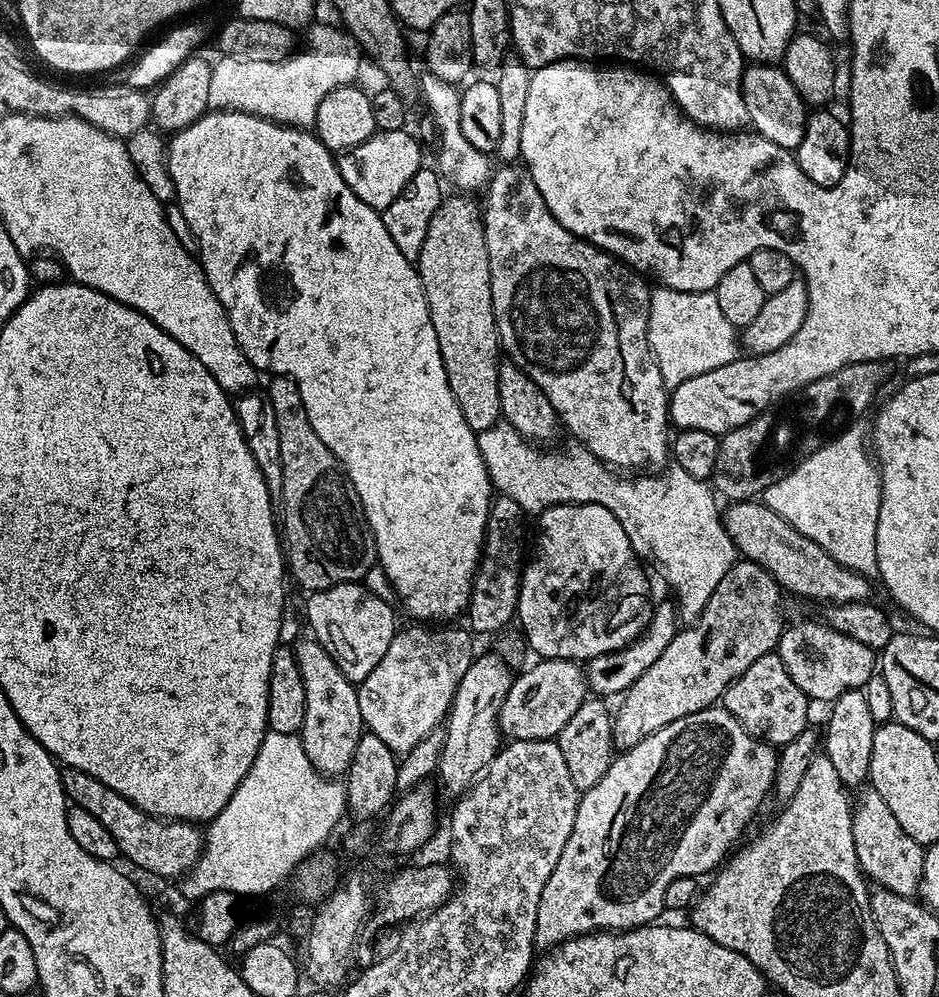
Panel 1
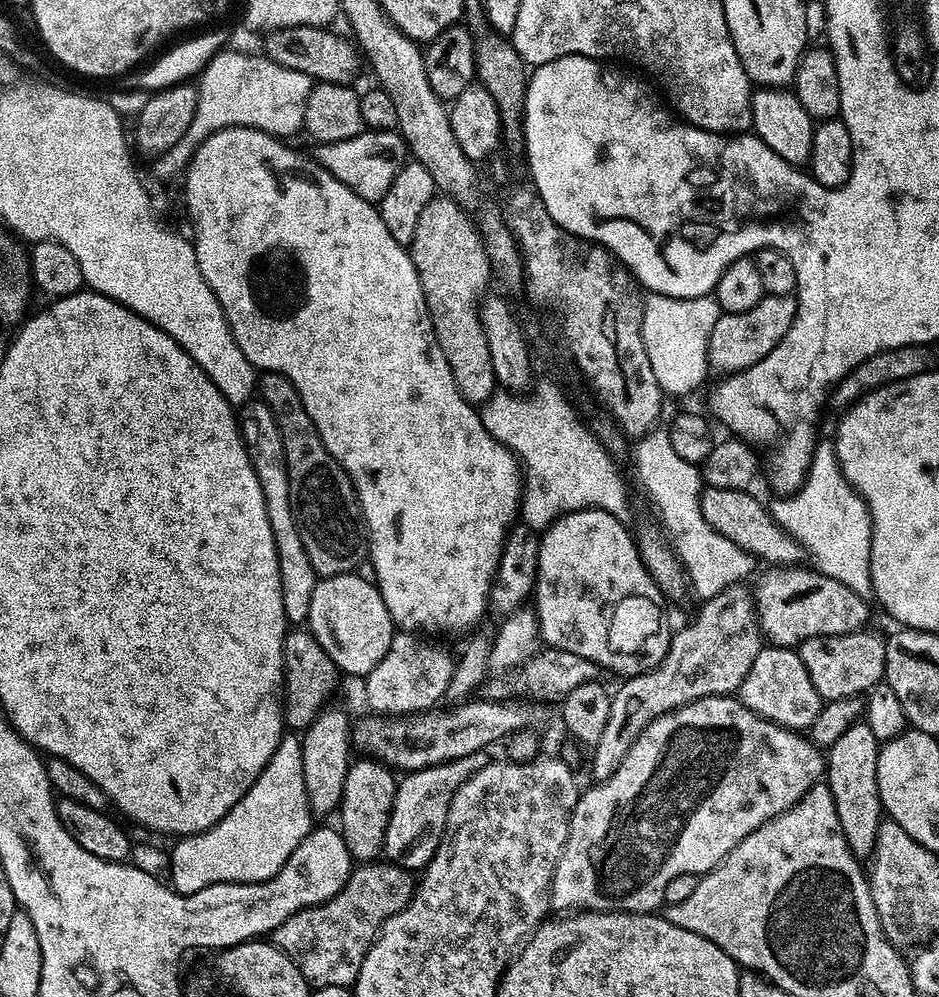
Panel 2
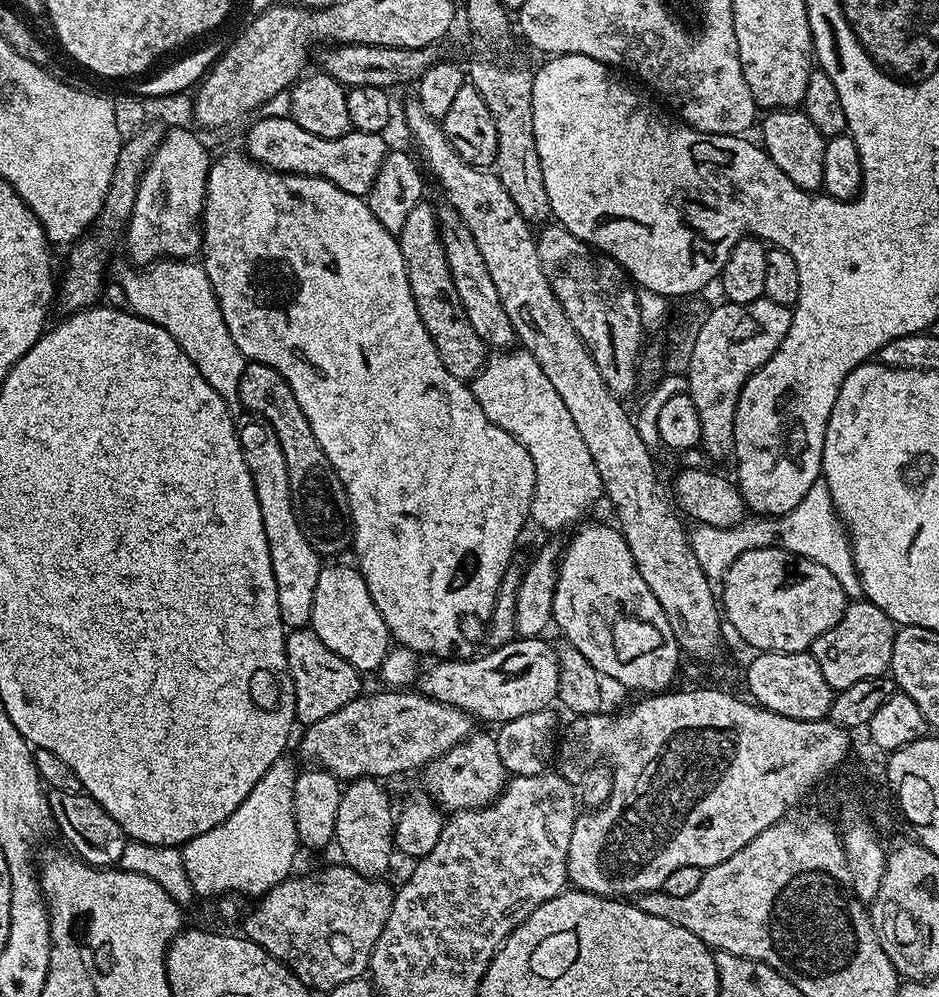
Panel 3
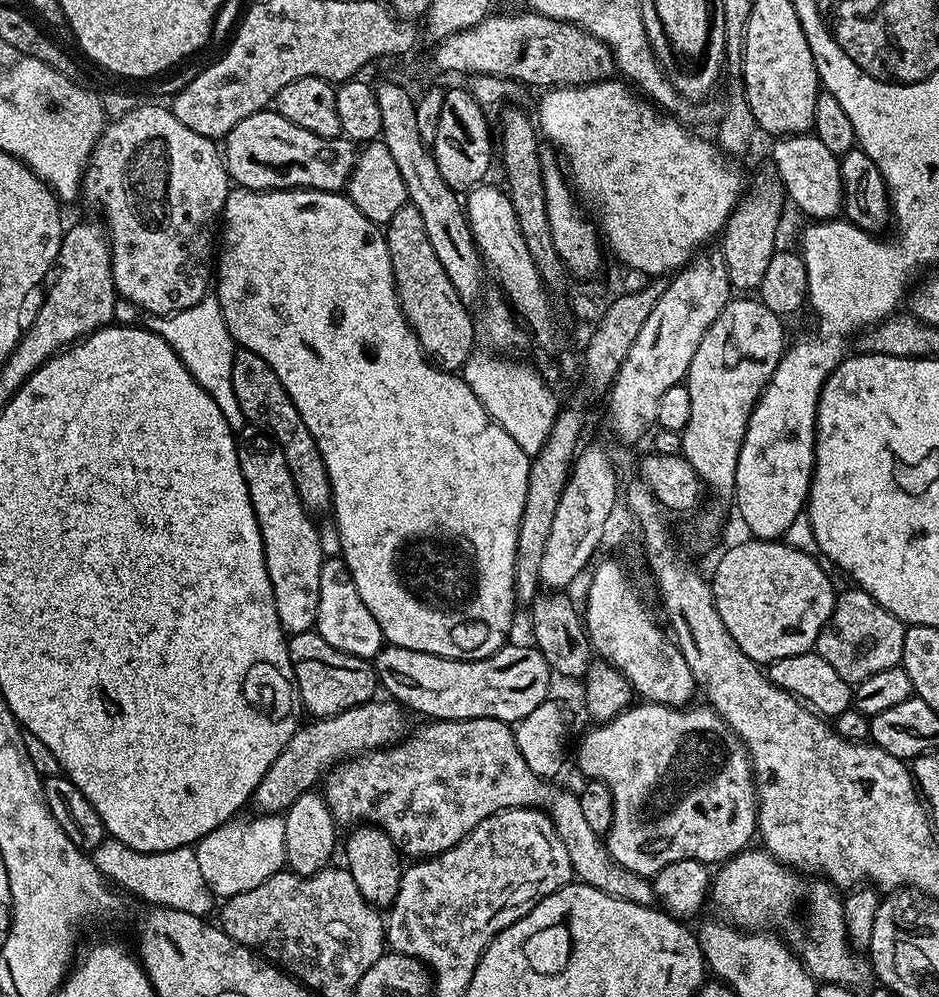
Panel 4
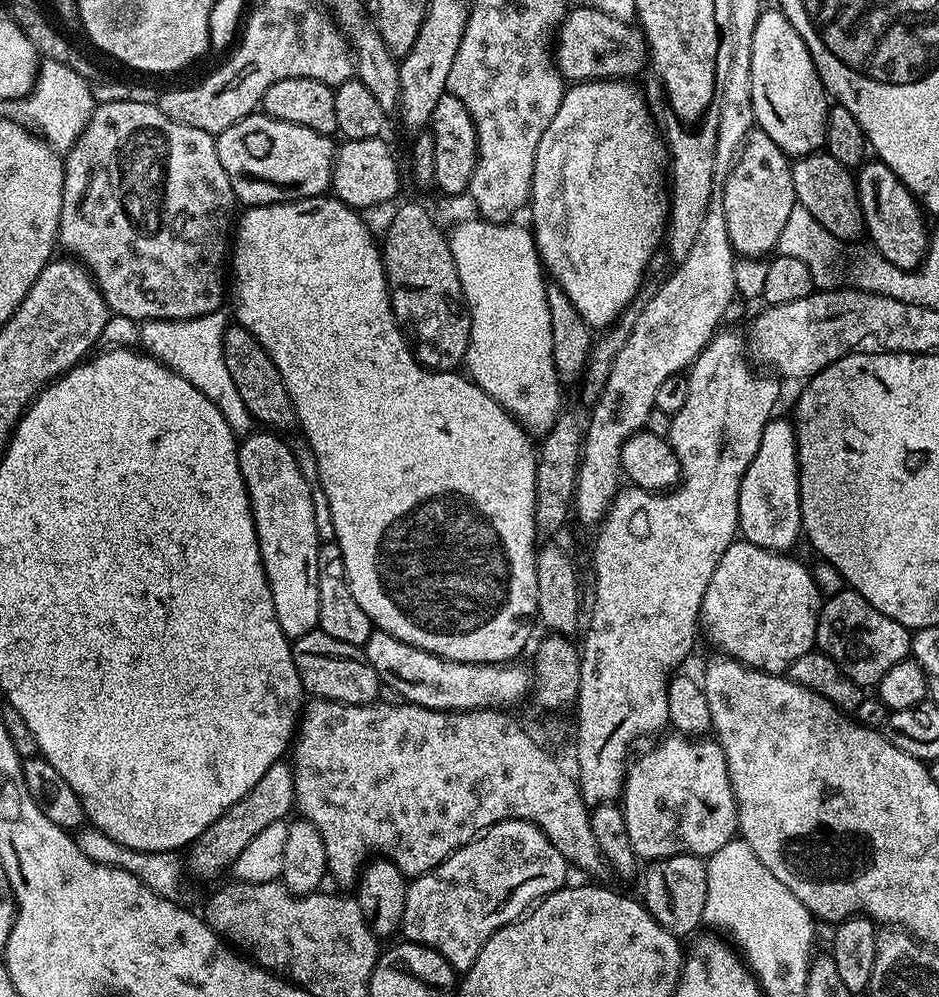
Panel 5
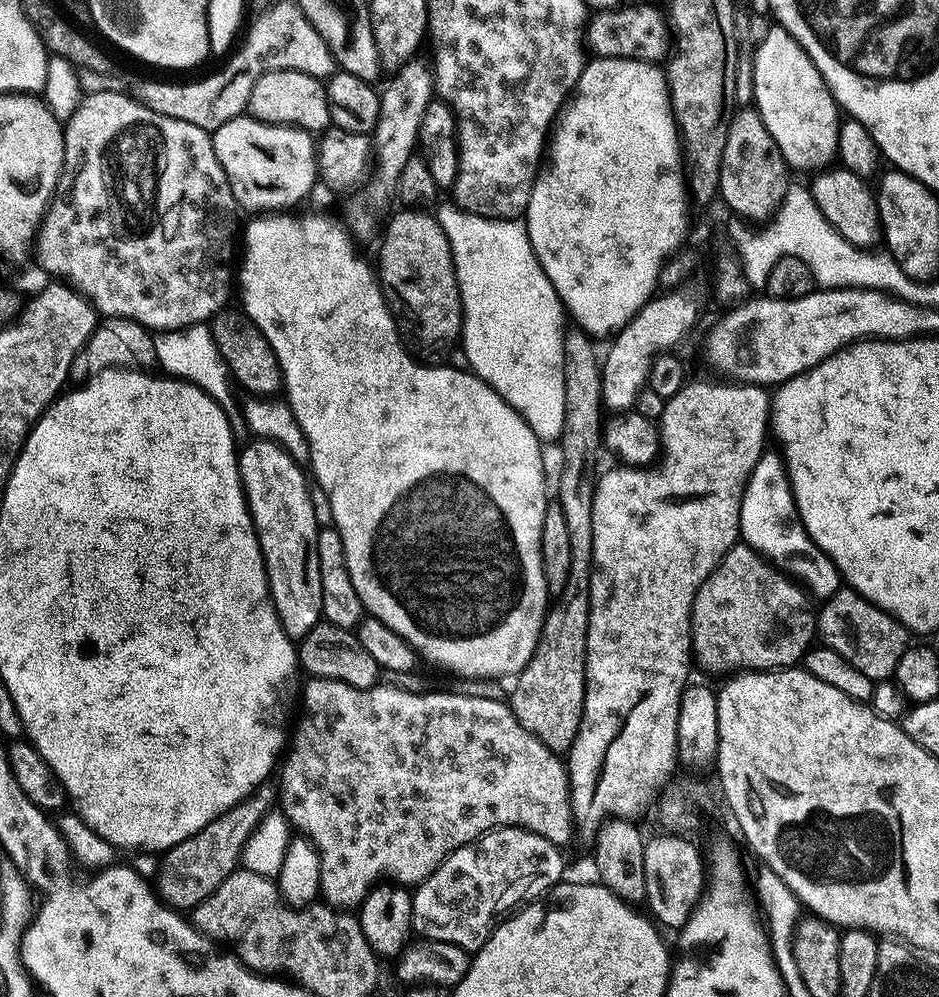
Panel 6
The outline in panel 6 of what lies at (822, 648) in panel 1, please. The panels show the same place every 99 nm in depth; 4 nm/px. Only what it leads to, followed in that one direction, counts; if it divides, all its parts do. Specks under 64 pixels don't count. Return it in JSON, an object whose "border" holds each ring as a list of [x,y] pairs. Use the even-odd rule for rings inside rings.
{"border":[[[842,586],[834,595],[827,597],[818,608],[818,636],[823,647],[842,654],[856,670],[866,674],[873,682],[884,682],[895,677],[896,667],[902,654],[910,646],[910,633],[889,612],[860,596],[853,588]]]}

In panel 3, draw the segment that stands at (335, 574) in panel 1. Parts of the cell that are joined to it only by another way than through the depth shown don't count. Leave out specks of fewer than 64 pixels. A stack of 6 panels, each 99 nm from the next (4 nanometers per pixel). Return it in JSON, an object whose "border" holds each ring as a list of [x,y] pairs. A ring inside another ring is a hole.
{"border":[[[245,363],[242,378],[238,382],[239,403],[249,408],[253,417],[269,424],[278,434],[278,442],[282,446],[282,455],[286,457],[286,478],[290,482],[290,498],[294,506],[294,514],[298,518],[298,526],[302,534],[319,552],[321,557],[334,558],[340,551],[350,548],[350,529],[352,515],[346,498],[346,490],[334,470],[330,466],[330,458],[326,458],[326,450],[318,446],[318,438],[314,438],[314,430],[310,430],[310,422],[306,422],[306,414],[298,406],[298,398],[294,398],[294,390],[274,370],[265,364]]]}

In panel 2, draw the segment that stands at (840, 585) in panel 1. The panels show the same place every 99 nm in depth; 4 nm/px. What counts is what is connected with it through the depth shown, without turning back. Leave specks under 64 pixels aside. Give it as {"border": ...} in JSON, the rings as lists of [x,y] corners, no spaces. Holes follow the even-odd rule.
{"border":[[[705,487],[700,493],[702,518],[710,522],[710,526],[731,547],[740,548],[749,557],[765,560],[768,566],[796,566],[805,559],[804,547],[789,534],[773,518],[771,511],[764,508],[751,496],[748,490],[726,490],[725,488]]]}

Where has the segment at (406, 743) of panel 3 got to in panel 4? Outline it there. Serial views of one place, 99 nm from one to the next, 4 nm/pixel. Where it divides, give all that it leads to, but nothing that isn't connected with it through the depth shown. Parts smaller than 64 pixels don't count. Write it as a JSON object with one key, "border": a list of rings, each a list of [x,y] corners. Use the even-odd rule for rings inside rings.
{"border":[[[373,698],[336,716],[316,718],[310,724],[301,725],[270,770],[266,770],[262,782],[258,782],[255,811],[260,814],[284,814],[296,798],[304,792],[313,791],[322,777],[337,764],[353,756],[362,756],[365,752],[383,750],[403,740],[410,728],[404,715],[405,709],[391,699],[380,701],[380,698]]]}

